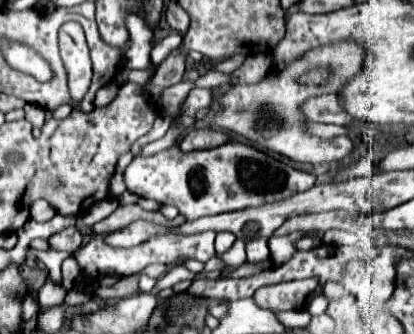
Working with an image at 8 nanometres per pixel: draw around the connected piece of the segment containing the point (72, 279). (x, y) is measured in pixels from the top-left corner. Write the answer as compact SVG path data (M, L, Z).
M74 257L64 259L64 263L62 263L62 287L74 289L78 283L78 277L80 277L80 269L78 269L78 263L74 261Z

